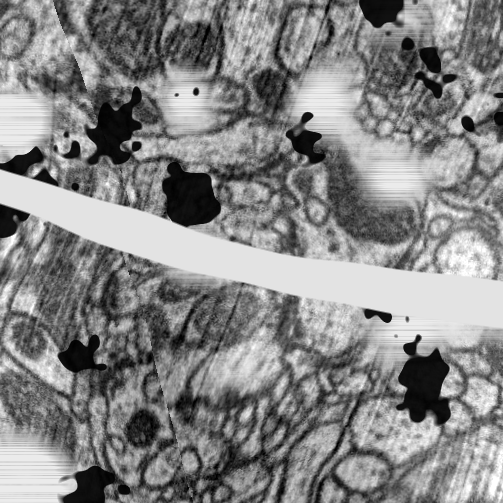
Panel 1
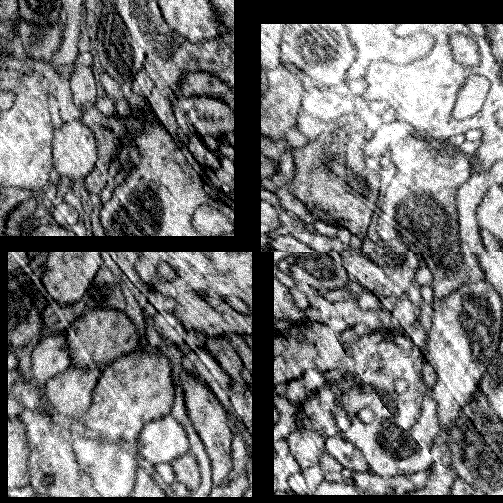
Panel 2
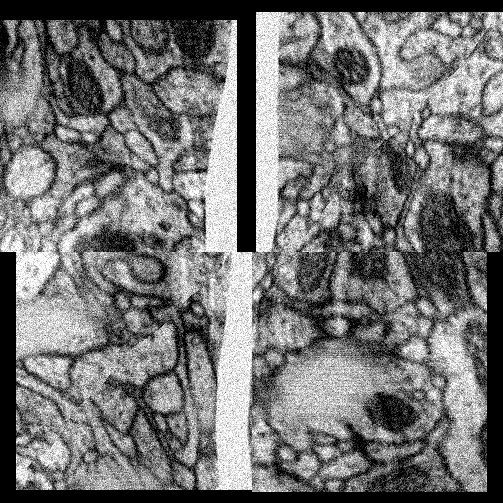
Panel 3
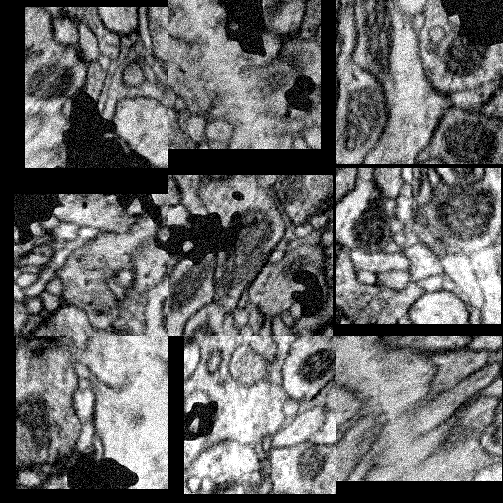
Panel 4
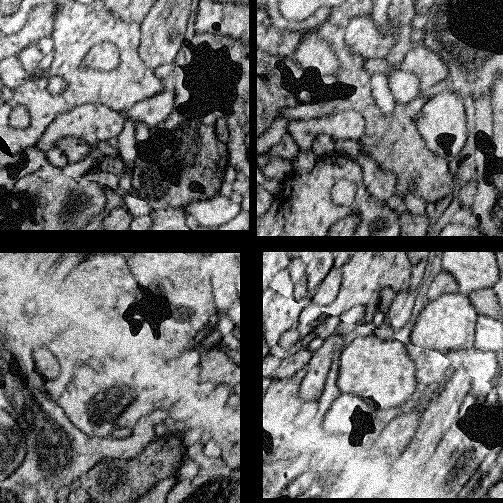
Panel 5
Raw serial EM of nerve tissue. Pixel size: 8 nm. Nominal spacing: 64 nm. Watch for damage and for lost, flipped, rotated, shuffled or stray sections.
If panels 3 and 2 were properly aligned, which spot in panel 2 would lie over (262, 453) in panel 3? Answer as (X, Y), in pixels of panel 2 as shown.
(284, 480)

